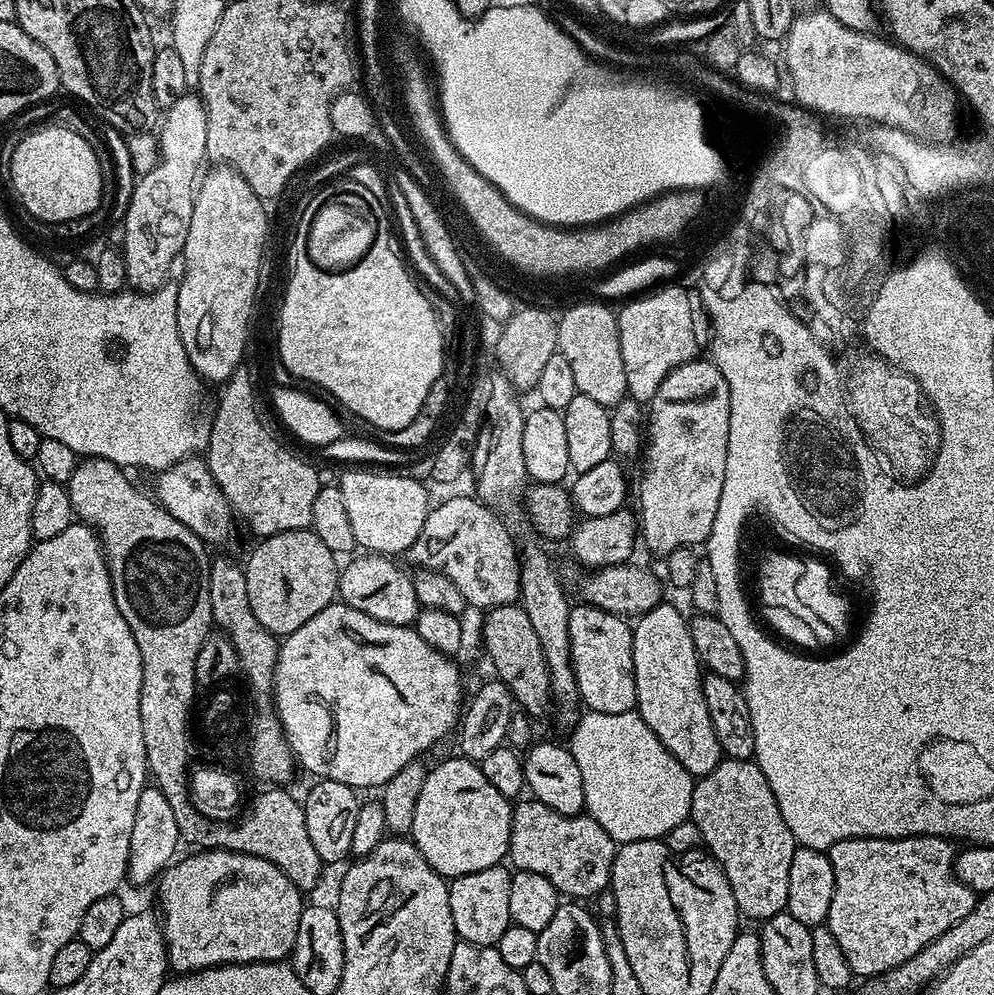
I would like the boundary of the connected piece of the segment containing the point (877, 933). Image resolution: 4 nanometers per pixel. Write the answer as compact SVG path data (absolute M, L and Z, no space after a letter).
M859 836L834 842L826 851L830 858L830 866L834 866L834 898L830 898L830 914L826 921L826 927L830 930L830 934L834 934L838 946L842 946L842 954L846 954L846 962L850 962L853 977L871 978L894 966L902 966L902 962L914 958L914 954L918 954L918 950L922 950L930 942L934 942L934 938L946 934L946 930L950 930L950 926L954 926L959 920L966 918L966 914L970 914L970 910L974 910L976 905L977 893L962 886L962 882L958 882L958 878L952 872L952 863L956 858L957 849L954 847L953 841L946 836L903 836L893 840Z

